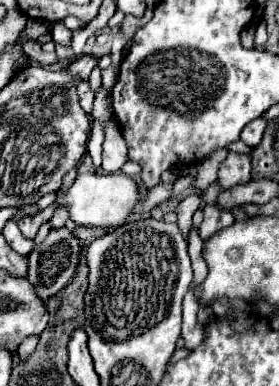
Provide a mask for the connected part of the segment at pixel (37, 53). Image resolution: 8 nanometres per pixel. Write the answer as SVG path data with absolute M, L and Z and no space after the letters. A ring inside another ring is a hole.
M22 38L20 44L22 44L22 50L32 56L32 60L36 60L36 62L40 62L40 64L44 64L44 66L56 62L56 54L50 56L50 54L46 54L46 52L42 52L42 48L40 48L40 44L38 44L36 40L24 40L24 38Z

